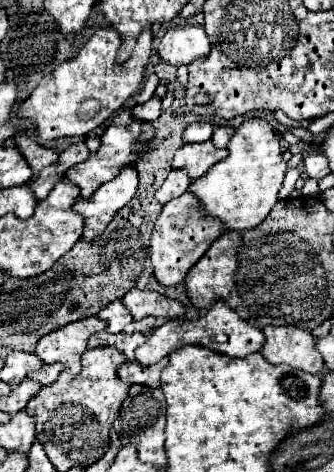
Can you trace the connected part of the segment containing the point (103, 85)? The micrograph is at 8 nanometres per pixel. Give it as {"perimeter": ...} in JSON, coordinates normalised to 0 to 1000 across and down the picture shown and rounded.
{"perimeter":[[[341,59],[293,64],[228,123],[180,136],[162,153],[126,165],[126,174],[54,229],[54,246],[96,258],[102,280],[108,288],[120,288],[120,297],[251,288],[275,280],[341,237],[353,237],[425,178],[431,148],[449,123],[449,89],[455,72],[449,59],[437,59],[413,81],[413,97],[401,102],[395,119],[353,140],[341,131],[359,102],[353,68]]]}

